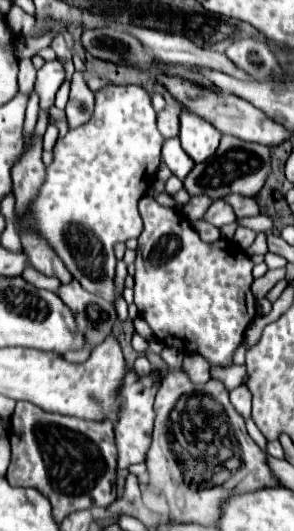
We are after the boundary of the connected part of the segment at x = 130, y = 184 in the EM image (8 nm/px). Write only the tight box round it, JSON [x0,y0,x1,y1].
[16,86,162,302]

